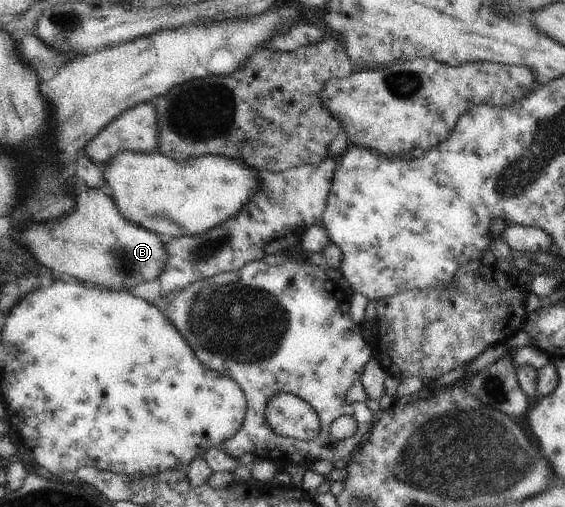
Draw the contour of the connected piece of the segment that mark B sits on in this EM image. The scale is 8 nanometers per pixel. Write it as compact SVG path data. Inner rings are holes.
M73 185L71 196L75 200L75 212L67 218L61 218L59 222L47 222L47 224L33 224L27 226L27 230L21 232L23 240L33 250L35 259L39 264L45 266L55 276L73 276L81 282L91 282L105 288L119 288L119 290L131 290L139 284L145 284L155 280L163 272L163 266L167 262L167 250L165 250L165 239L160 234L155 234L141 226L135 226L123 218L120 210L117 210L111 195L102 189L77 187Z

